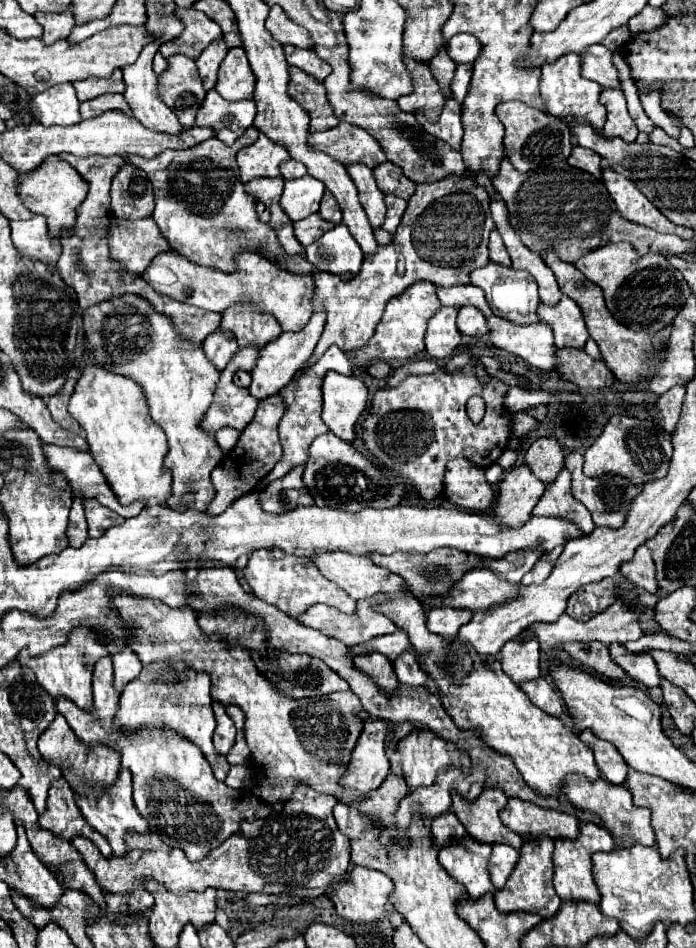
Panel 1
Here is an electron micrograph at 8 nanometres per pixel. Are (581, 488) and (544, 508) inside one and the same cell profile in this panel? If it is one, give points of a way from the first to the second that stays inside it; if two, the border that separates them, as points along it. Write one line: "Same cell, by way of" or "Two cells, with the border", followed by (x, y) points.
Two cells, with the border (565, 468), (571, 471), (571, 494), (587, 507), (596, 527)

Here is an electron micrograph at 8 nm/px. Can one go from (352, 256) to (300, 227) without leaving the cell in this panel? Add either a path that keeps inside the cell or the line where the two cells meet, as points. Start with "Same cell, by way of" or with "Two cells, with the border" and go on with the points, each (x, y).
Two cells, with the border (305, 247), (313, 244), (313, 242), (315, 242), (317, 238), (320, 238), (323, 234), (325, 234), (325, 232), (332, 230), (336, 225)

